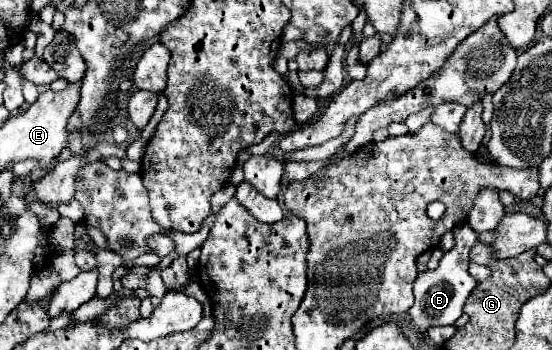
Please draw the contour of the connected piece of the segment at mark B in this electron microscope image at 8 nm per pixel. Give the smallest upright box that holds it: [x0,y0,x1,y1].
[408,222,478,334]

